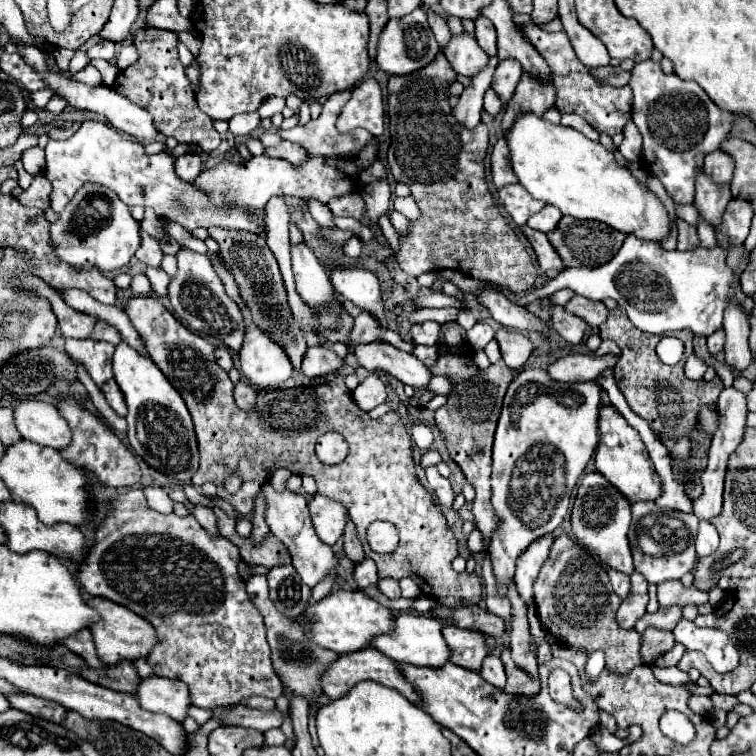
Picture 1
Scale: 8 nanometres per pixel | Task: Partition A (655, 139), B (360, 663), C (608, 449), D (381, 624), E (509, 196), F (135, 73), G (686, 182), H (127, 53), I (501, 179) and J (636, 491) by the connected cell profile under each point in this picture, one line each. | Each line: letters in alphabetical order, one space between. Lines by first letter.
A G
B
C J
D
E
F
H
I

